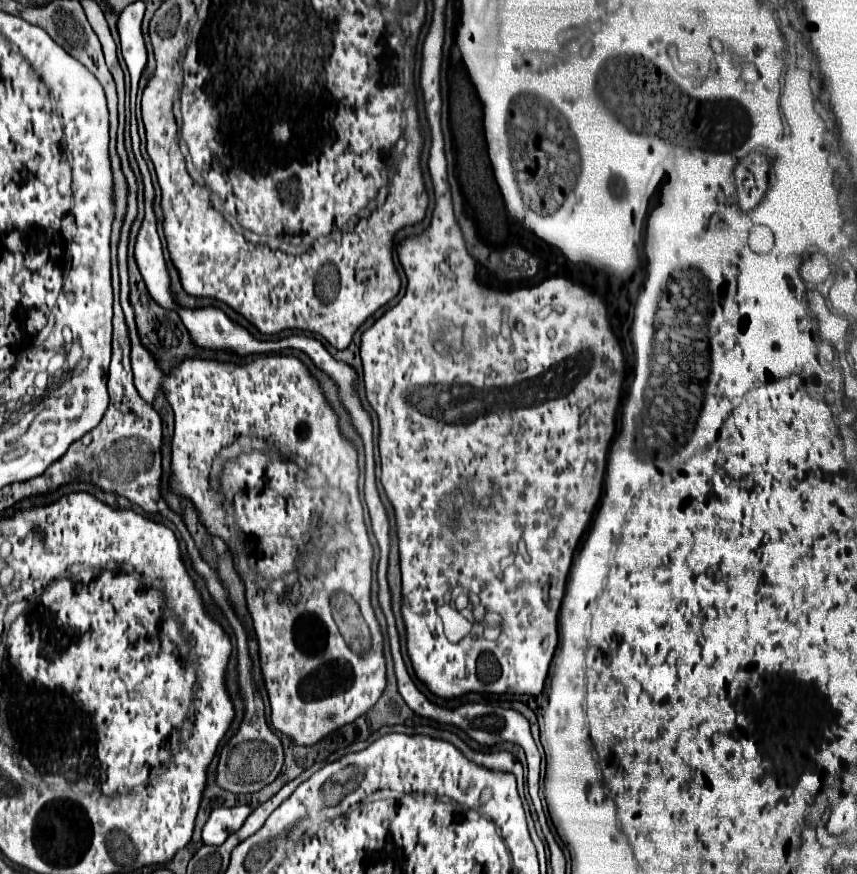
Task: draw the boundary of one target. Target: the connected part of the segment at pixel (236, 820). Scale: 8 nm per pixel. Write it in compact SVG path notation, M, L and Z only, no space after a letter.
M235 806L235 808L215 808L203 828L203 842L211 846L219 846L227 840L229 834L237 832L245 818L251 814L251 806Z

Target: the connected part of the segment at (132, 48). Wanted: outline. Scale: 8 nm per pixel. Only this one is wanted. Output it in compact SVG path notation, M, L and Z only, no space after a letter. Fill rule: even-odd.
M133 2L121 10L119 20L117 20L117 30L119 30L119 38L121 38L121 54L127 64L129 74L131 74L131 88L137 86L139 76L147 64L145 42L141 36L143 14L145 14L145 4Z

